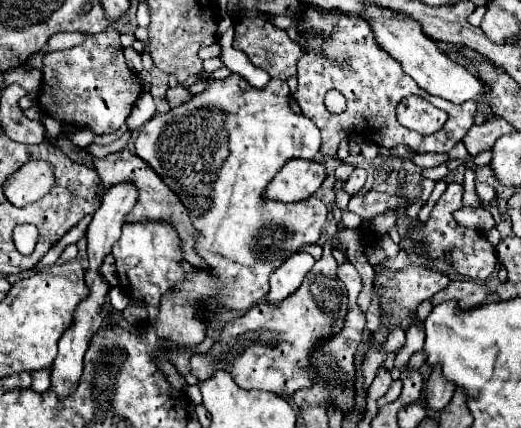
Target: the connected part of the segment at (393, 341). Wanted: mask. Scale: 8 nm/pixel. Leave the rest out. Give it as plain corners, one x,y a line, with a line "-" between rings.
392,330
386,344
382,344
386,348
386,352
394,352
398,348
402,348
406,342
406,336
404,336
404,330

